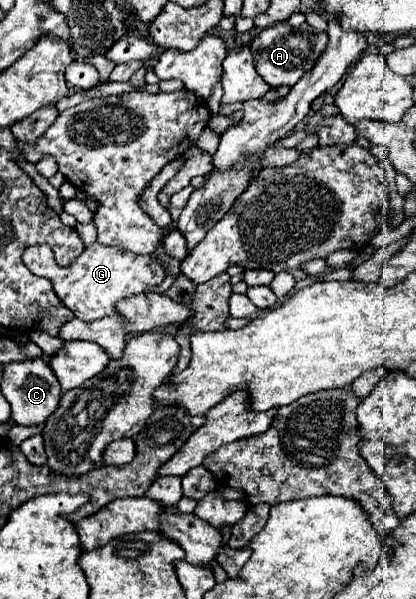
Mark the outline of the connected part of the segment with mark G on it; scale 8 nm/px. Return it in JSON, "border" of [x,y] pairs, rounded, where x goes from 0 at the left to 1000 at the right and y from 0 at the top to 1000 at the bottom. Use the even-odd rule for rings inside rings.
{"border":[[[243,406],[209,409],[185,436],[161,446],[142,446],[132,439],[127,419],[113,409],[65,412],[55,422],[55,439],[75,456],[123,466],[132,492],[151,503],[151,509],[166,509],[175,526],[195,536],[228,536],[252,526],[276,526],[281,503],[344,489],[353,479],[387,476],[397,462],[397,452],[373,426],[325,426],[315,419],[291,419]]]}

